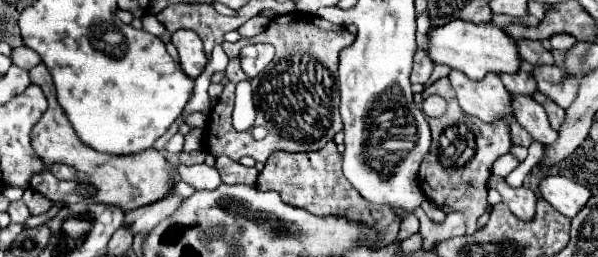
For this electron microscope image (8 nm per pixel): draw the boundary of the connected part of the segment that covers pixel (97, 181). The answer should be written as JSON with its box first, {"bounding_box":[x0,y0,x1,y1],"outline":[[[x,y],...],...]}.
{"bounding_box":[29,63,173,211],"outline":[[[39,63],[37,67],[33,67],[29,71],[29,75],[31,75],[31,83],[39,85],[45,91],[45,97],[51,107],[45,111],[45,115],[35,123],[35,127],[31,131],[31,147],[33,147],[35,155],[47,167],[51,167],[53,163],[65,163],[79,171],[79,181],[59,181],[57,177],[53,177],[51,171],[35,173],[33,179],[29,181],[29,187],[33,191],[45,195],[53,203],[65,203],[65,205],[107,203],[107,205],[117,205],[125,211],[137,209],[139,205],[153,203],[171,191],[173,167],[165,161],[163,153],[159,153],[155,149],[145,149],[145,151],[133,153],[133,155],[109,155],[109,153],[99,153],[93,147],[81,143],[81,139],[75,135],[73,127],[69,125],[63,109],[57,105],[55,85],[53,85],[53,79],[51,79],[47,67],[43,63]]]}

